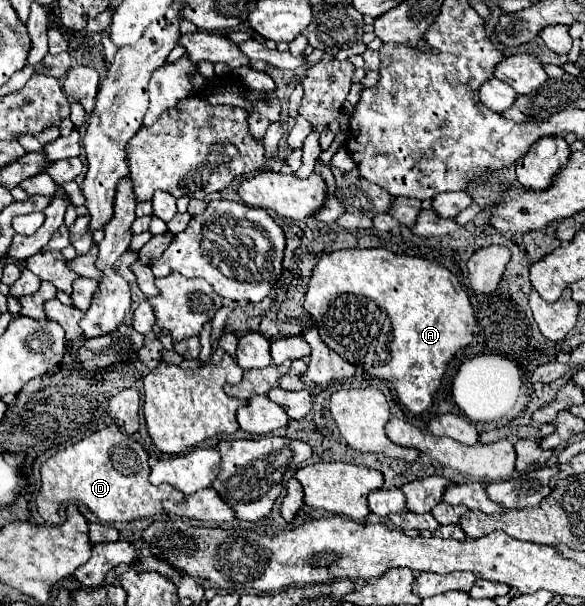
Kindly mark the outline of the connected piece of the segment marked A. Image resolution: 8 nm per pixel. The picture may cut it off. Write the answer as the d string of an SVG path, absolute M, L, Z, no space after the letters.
M371 248L371 250L337 250L337 252L331 252L331 254L325 254L317 266L313 268L313 276L309 280L309 288L307 288L307 294L305 294L305 310L311 314L311 318L315 320L317 324L317 330L321 334L321 340L333 350L337 352L341 358L345 358L347 362L351 362L353 366L359 366L363 368L363 372L371 378L377 378L377 380L385 380L393 386L393 390L397 392L399 400L405 404L405 408L413 414L423 414L427 412L431 406L433 406L433 396L435 392L439 390L441 386L441 380L443 380L443 374L449 366L449 362L457 356L457 352L461 352L463 348L467 348L471 342L473 342L473 330L471 326L475 324L475 316L473 316L473 308L469 304L469 296L465 290L457 288L455 276L431 262L431 260L425 260L425 258L413 258L413 256L397 256L397 254L391 254L389 250L385 248Z

